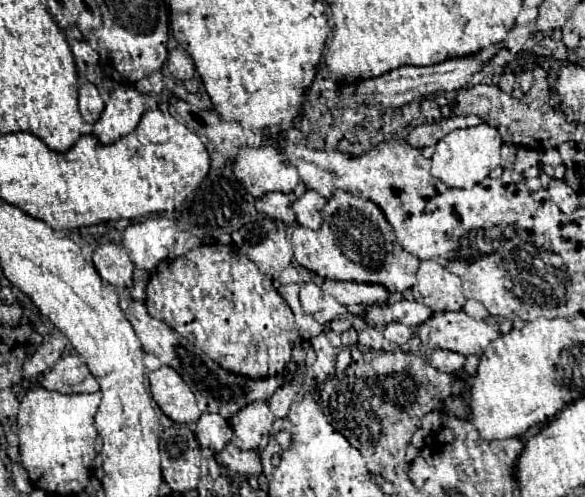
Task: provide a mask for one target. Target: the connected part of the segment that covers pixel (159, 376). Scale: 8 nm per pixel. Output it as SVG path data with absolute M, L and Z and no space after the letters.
M159 368L149 374L151 396L159 410L176 423L195 423L199 418L199 408L191 388L171 370Z

